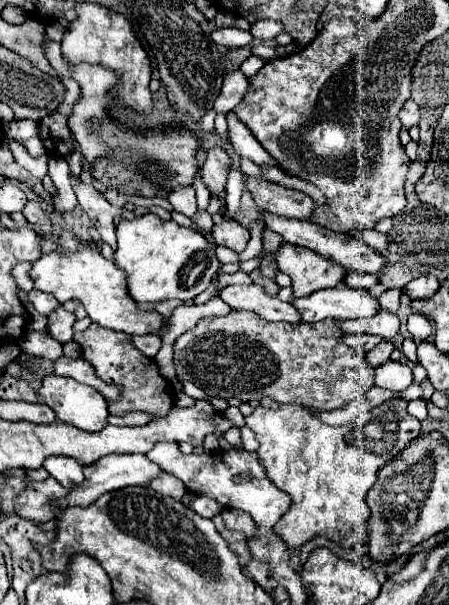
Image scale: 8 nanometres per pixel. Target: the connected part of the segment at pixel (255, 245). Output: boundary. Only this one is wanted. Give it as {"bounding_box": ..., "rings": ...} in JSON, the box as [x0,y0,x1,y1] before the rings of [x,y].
{"bounding_box":[238,210,265,262],"rings":[[[259,210],[257,220],[252,224],[250,231],[250,240],[244,251],[238,254],[239,261],[244,262],[256,257],[263,250],[262,230],[265,227],[264,217]]]}

